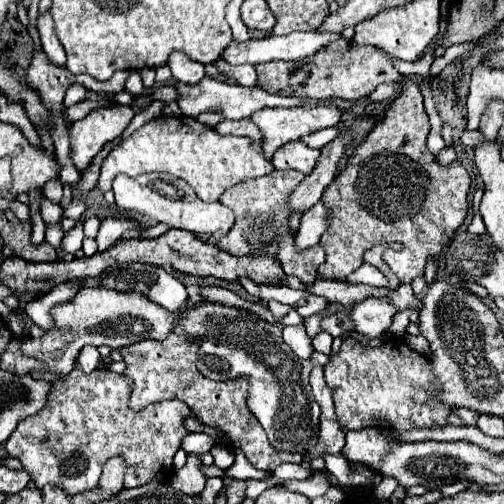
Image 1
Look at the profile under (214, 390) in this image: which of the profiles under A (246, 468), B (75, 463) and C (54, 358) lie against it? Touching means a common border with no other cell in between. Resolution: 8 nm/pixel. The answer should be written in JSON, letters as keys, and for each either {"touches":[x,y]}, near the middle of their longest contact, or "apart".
{"A":{"touches":[251,462]},"B":{"touches":[155,402]},"C":{"touches":[146,339]}}

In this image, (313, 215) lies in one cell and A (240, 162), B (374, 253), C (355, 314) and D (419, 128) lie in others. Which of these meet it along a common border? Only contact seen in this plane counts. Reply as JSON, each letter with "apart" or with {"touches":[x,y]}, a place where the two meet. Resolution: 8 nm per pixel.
{"A":"apart","B":"apart","C":"apart","D":{"touches":[326,220]}}

